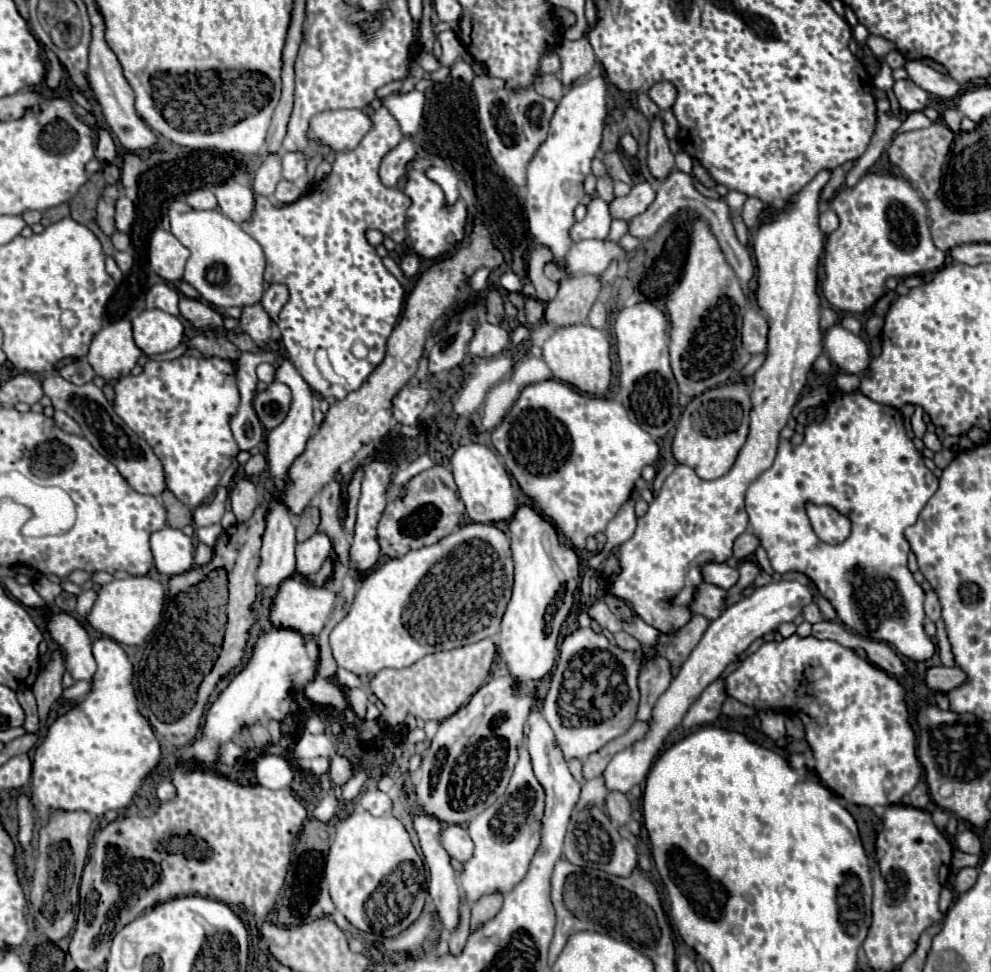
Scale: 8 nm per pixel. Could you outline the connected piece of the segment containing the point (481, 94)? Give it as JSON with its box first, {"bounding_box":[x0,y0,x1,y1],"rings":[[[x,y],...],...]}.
{"bounding_box":[472,76,556,188],"rings":[[[476,76],[472,90],[478,100],[478,116],[480,122],[484,122],[484,134],[494,162],[522,188],[526,184],[526,166],[548,134],[548,122],[556,110],[556,100],[540,96],[534,86],[508,88],[504,80],[492,76]]]}

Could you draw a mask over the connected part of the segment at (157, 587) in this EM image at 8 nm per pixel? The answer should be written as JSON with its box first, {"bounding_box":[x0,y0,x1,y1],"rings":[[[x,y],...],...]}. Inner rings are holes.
{"bounding_box":[86,576,164,646],"rings":[[[128,576],[122,580],[112,580],[98,590],[92,610],[86,614],[86,622],[102,636],[116,640],[122,646],[138,646],[150,638],[154,626],[162,618],[164,588],[158,580],[150,576]]]}

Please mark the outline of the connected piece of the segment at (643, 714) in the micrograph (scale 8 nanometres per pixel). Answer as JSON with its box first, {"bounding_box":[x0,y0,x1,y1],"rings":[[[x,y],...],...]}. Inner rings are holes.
{"bounding_box":[638,656,672,720],"rings":[[[658,656],[650,662],[640,672],[638,686],[640,686],[640,708],[638,708],[638,720],[648,720],[652,714],[654,704],[658,698],[666,692],[666,688],[672,682],[670,666],[664,656]]]}

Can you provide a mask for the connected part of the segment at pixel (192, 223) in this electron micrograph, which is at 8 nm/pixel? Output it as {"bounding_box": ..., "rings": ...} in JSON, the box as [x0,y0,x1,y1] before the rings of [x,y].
{"bounding_box":[168,202,264,308],"rings":[[[174,202],[168,210],[170,232],[190,250],[184,280],[192,284],[200,296],[214,308],[250,306],[262,298],[264,252],[240,224],[218,210],[194,210],[184,202]]]}

